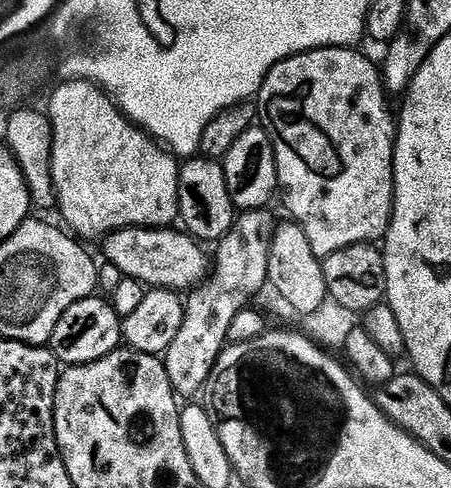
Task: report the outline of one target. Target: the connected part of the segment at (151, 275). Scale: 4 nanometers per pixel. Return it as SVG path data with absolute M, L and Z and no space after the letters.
M126 227L104 238L105 257L121 277L130 277L146 287L192 291L210 276L211 261L205 258L200 244L184 231L173 227L142 229Z

